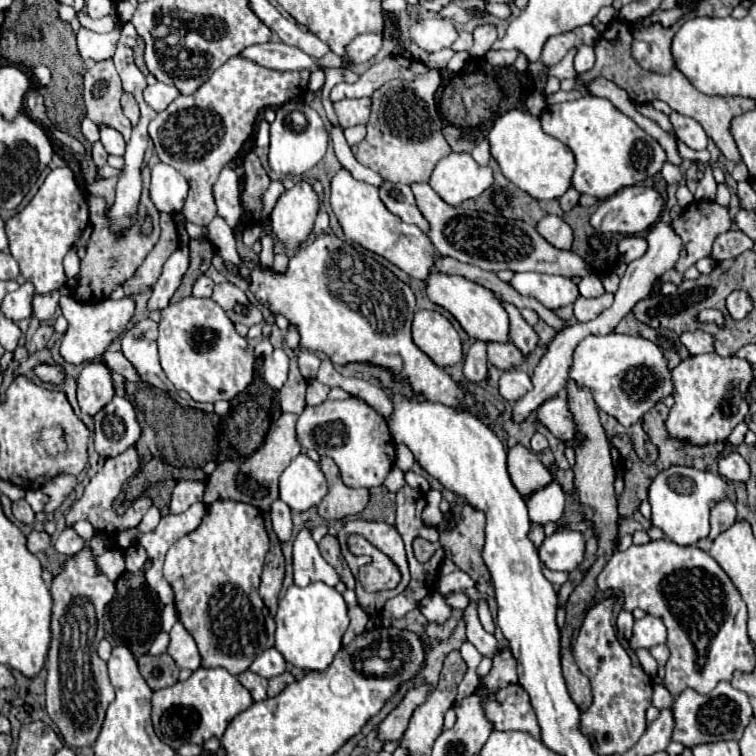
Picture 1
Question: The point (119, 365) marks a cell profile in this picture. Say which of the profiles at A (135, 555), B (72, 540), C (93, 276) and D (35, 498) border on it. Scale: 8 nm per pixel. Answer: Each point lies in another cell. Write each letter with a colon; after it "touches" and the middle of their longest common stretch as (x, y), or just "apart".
A: apart
B: apart
C: apart
D: apart

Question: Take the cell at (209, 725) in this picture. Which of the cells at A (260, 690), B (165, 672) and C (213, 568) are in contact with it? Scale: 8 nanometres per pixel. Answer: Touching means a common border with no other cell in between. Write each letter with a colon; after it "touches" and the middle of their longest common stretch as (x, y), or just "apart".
A: touches (245, 688)
B: touches (166, 687)
C: touches (222, 668)

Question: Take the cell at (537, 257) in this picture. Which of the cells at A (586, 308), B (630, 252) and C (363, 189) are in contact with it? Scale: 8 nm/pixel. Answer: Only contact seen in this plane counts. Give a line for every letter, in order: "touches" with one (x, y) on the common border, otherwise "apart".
A: apart
B: apart
C: touches (432, 243)

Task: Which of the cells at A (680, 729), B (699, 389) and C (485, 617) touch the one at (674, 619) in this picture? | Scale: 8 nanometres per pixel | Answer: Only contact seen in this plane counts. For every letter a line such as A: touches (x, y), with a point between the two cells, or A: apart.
A: touches (701, 692)
B: apart
C: apart

